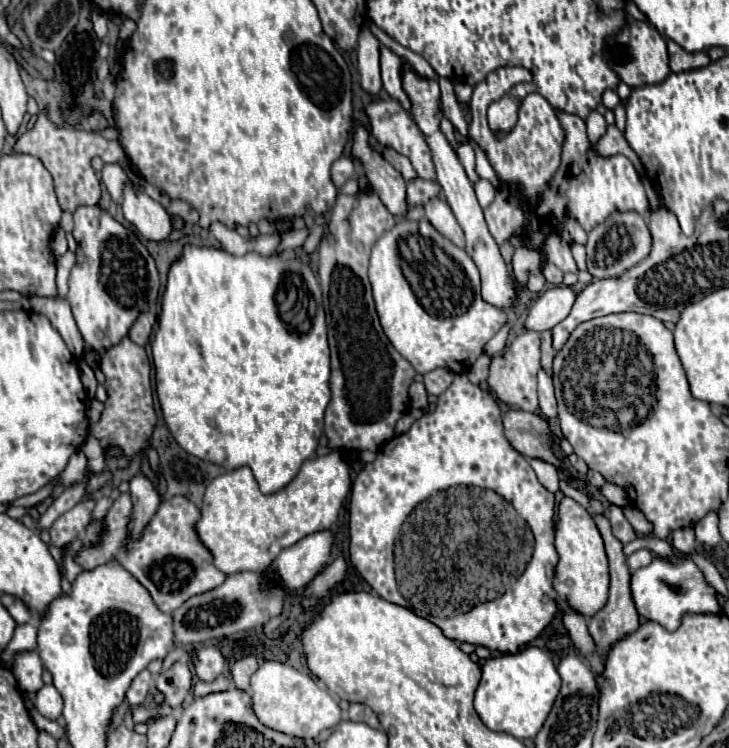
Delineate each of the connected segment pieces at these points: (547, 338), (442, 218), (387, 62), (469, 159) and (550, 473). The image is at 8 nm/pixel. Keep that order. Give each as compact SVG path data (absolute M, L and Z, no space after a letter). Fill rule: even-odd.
M542 332L540 338L542 338L542 346L540 346L540 350L542 350L542 368L548 374L552 374L552 358L556 354L556 350L552 348L552 334L550 332Z
M442 196L432 198L432 200L424 206L424 210L426 210L428 222L430 222L444 238L448 238L452 244L464 248L464 232L462 232L460 224L456 222L456 218L454 218L448 202L444 202Z
M380 46L380 72L382 72L382 84L384 90L396 98L406 110L410 110L410 100L406 92L402 90L402 80L400 80L400 68L402 68L402 58L390 52L386 46Z
M462 142L462 144L458 144L457 154L460 156L460 162L462 162L468 178L472 182L478 182L478 174L474 170L474 162L476 162L476 158L474 158L474 146L468 144L468 142Z
M530 458L530 466L534 468L538 480L550 490L558 492L558 470L550 462L540 462L540 458Z

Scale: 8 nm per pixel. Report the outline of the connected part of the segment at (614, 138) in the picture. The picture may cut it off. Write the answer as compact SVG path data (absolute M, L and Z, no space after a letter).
M608 126L606 134L598 140L596 148L598 148L598 152L600 152L602 156L624 154L624 156L628 156L628 158L634 158L634 152L632 152L630 144L626 142L624 134L622 134L616 126Z

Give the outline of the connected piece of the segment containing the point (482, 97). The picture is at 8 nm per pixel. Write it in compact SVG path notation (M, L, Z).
M508 66L508 68L494 70L474 88L472 102L470 102L470 112L472 112L470 132L474 136L474 142L488 154L488 160L490 160L492 168L496 170L498 178L504 184L508 184L512 190L516 190L516 194L520 198L536 202L538 194L546 188L548 180L554 176L554 172L560 166L564 130L554 114L554 108L548 104L548 100L534 92L522 100L522 104L526 104L526 110L518 112L520 118L518 118L516 126L510 130L510 134L506 134L504 138L492 136L490 126L486 122L486 110L492 104L492 100L502 98L508 92L508 88L512 88L518 80L532 80L532 74L524 68L518 68L518 66L510 68Z

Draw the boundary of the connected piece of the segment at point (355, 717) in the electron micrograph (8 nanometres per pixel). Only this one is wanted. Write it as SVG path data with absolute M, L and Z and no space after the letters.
M350 704L350 720L352 722L364 722L372 728L380 728L380 722L378 722L376 714L364 704Z

